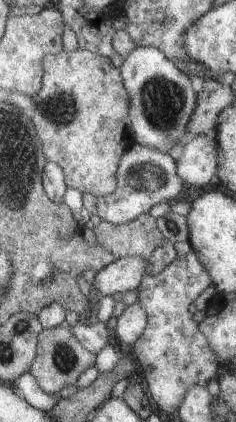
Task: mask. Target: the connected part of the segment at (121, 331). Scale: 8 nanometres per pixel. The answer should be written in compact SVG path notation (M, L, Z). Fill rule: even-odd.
M139 301L127 306L126 310L120 315L114 330L114 335L118 341L118 345L122 349L130 349L133 343L140 337L147 324L147 315Z

